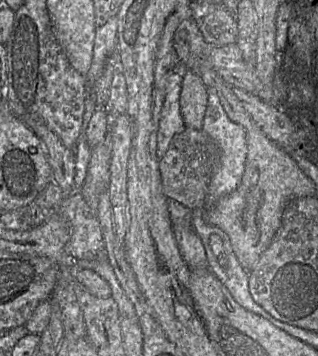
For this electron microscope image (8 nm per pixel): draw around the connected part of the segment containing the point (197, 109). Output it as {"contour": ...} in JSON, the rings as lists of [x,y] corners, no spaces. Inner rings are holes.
{"contour":[[[187,69],[184,73],[180,92],[181,113],[186,127],[203,128],[208,97],[208,87],[196,73]]]}

